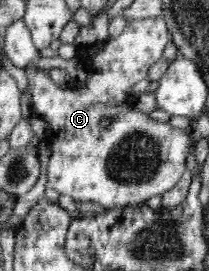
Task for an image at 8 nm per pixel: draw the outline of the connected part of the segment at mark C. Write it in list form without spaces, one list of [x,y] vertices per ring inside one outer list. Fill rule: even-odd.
[[[143,18],[140,20],[128,20],[126,21],[125,29],[118,35],[118,37],[107,37],[97,45],[88,46],[81,51],[82,59],[89,63],[89,67],[92,68],[92,73],[88,75],[88,82],[82,87],[76,87],[74,84],[66,89],[61,89],[51,80],[49,71],[39,69],[34,62],[30,62],[24,68],[28,79],[28,92],[32,96],[32,111],[37,112],[47,122],[47,140],[51,150],[50,159],[47,166],[47,182],[46,187],[56,189],[60,195],[68,195],[73,197],[76,203],[83,201],[95,201],[104,208],[114,207],[134,207],[136,205],[145,204],[150,197],[156,197],[156,195],[164,195],[167,191],[170,191],[179,181],[181,175],[184,173],[184,167],[186,167],[186,156],[188,150],[192,149],[192,127],[191,128],[176,128],[169,124],[169,122],[159,122],[153,120],[150,114],[140,113],[135,109],[135,104],[131,97],[131,91],[137,82],[147,79],[147,73],[150,67],[157,61],[162,59],[162,53],[164,53],[164,47],[168,45],[168,40],[171,39],[171,35],[167,31],[167,26],[164,21],[159,18]],[[103,119],[108,120],[108,124],[102,126]]]

